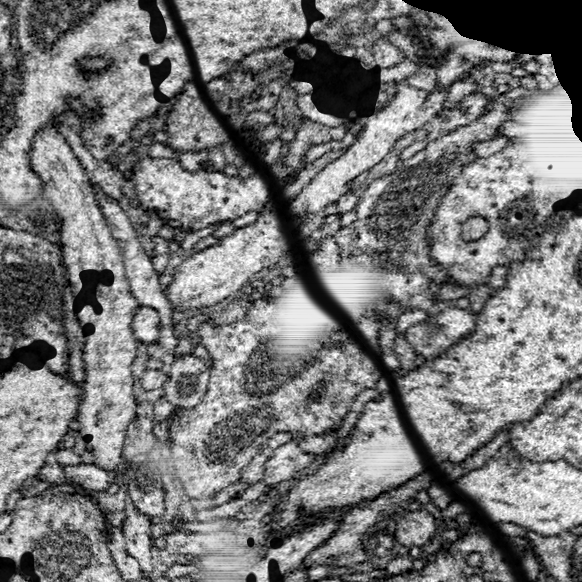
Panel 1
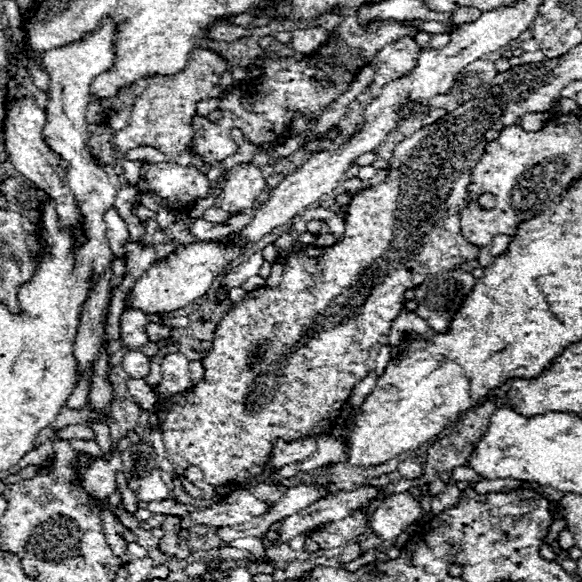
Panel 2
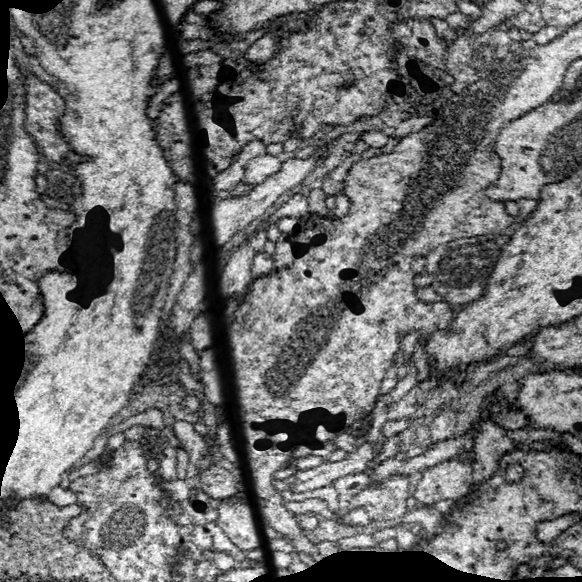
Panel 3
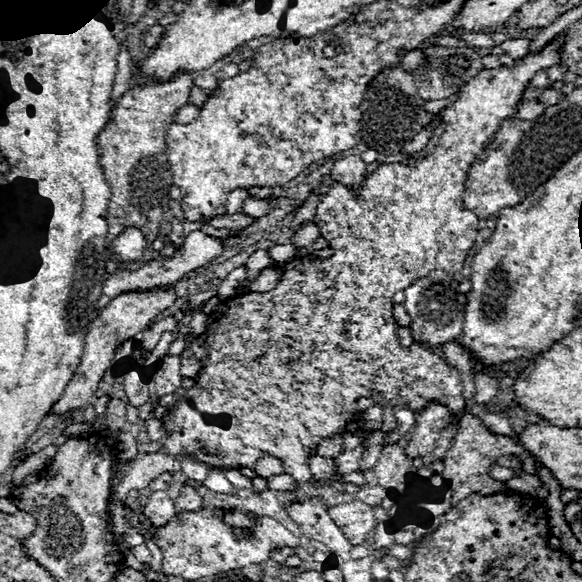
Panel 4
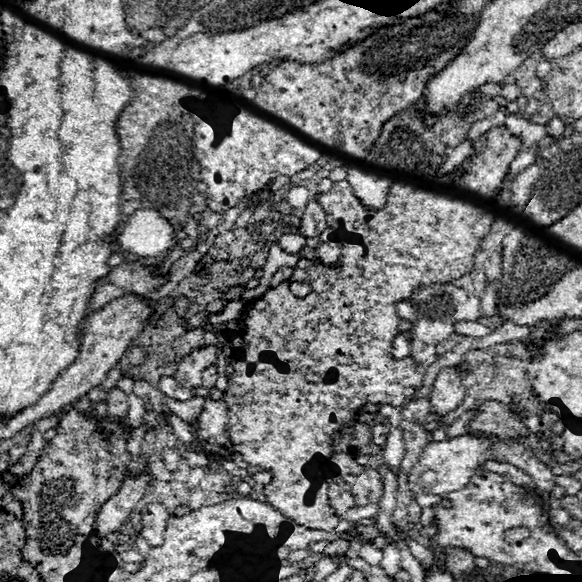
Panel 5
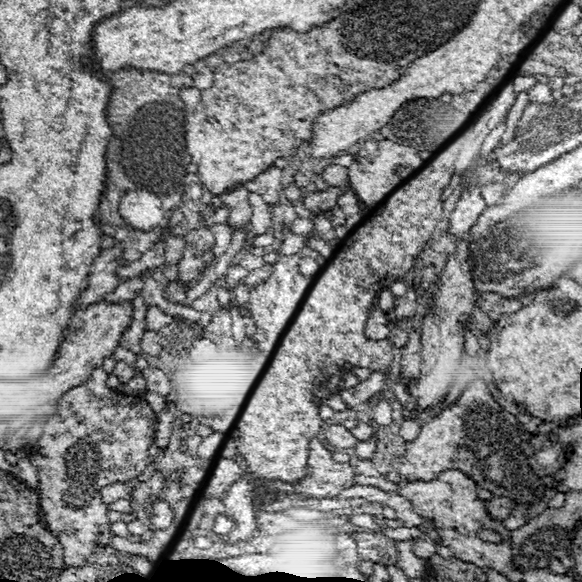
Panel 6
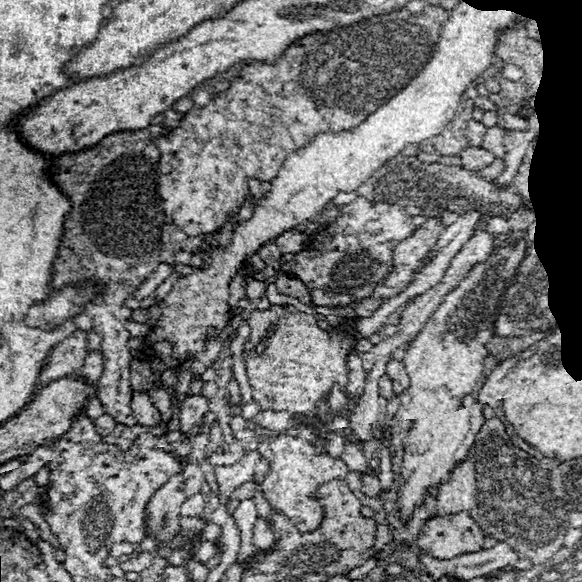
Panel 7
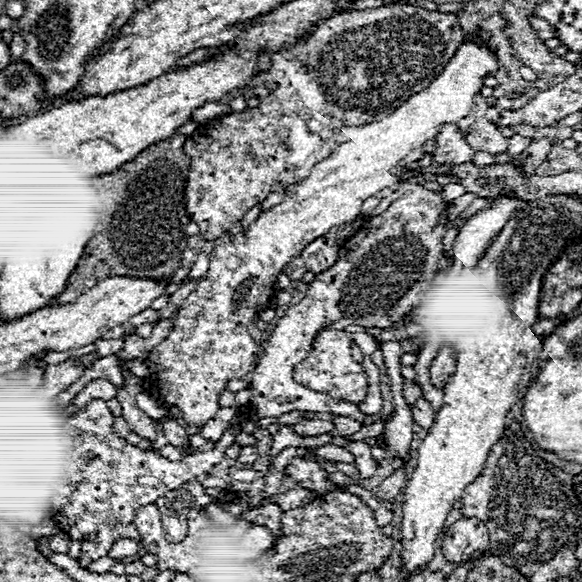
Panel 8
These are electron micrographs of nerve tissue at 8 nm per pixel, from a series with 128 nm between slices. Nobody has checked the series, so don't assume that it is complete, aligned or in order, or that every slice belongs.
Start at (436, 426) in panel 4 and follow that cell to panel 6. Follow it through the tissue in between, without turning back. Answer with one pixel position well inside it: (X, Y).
(411, 361)

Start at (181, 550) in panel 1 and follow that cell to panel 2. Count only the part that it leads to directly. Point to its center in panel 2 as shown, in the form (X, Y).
(242, 507)

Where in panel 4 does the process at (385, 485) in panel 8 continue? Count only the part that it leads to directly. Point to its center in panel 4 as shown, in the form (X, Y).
(322, 468)

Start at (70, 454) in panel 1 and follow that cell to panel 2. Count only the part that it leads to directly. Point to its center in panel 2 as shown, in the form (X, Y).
(54, 526)

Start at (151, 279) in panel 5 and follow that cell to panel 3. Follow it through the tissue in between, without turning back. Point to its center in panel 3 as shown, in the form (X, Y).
(226, 217)

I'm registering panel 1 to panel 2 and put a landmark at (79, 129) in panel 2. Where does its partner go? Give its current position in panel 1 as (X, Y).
(95, 139)

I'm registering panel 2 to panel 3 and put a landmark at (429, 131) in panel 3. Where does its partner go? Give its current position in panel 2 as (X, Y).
(417, 161)

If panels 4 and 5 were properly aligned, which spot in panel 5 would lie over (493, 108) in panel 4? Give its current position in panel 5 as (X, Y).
(500, 155)

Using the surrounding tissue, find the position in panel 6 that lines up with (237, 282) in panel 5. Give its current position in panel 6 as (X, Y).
(237, 259)

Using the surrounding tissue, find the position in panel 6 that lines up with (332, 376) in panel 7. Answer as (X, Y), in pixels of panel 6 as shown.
(339, 331)

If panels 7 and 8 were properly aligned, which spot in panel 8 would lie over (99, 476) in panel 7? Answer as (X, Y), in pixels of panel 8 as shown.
(102, 477)

